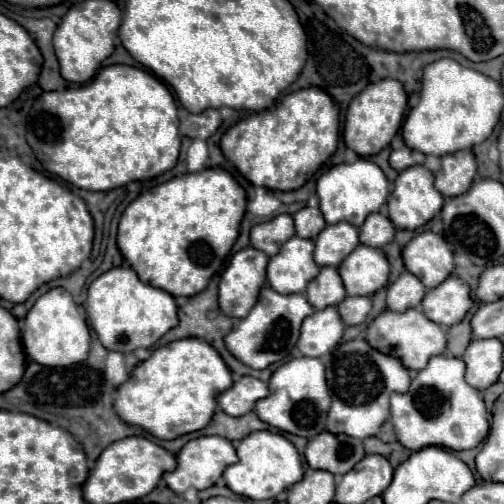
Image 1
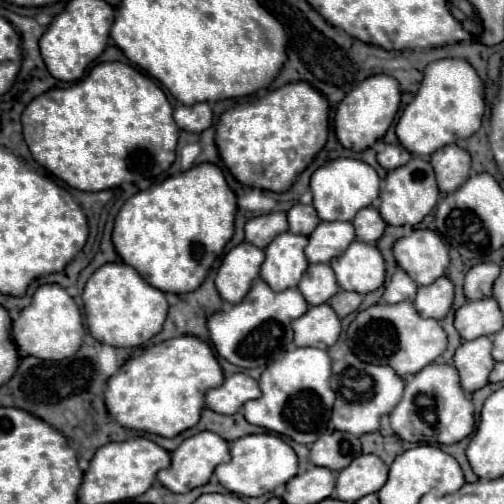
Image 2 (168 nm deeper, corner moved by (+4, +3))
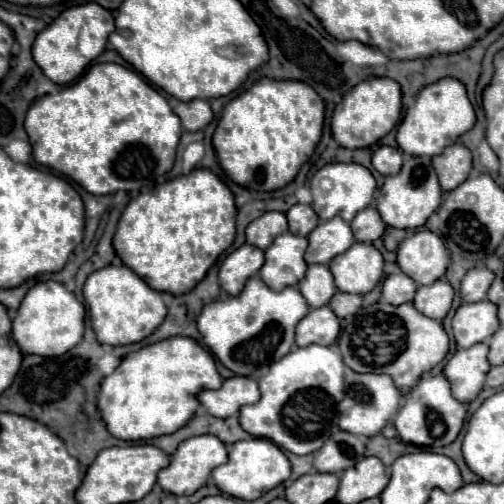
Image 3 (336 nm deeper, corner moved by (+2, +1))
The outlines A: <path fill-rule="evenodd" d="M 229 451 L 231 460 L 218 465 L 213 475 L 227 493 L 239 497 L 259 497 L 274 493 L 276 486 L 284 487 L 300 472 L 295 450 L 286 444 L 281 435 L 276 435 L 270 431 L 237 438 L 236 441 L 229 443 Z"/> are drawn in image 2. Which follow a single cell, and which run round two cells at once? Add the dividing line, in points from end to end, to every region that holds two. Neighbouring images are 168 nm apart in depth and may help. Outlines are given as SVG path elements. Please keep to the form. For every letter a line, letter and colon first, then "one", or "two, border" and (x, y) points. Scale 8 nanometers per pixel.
A: one

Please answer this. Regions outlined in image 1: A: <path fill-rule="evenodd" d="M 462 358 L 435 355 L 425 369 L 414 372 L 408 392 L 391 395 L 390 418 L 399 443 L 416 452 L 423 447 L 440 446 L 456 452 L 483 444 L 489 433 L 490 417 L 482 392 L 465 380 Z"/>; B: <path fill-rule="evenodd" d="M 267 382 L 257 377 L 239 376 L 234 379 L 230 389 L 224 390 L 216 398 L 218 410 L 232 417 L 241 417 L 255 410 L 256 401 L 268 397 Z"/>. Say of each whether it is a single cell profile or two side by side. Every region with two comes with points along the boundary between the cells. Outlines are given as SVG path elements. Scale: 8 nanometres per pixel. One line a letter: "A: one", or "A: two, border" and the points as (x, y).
A: one
B: one

